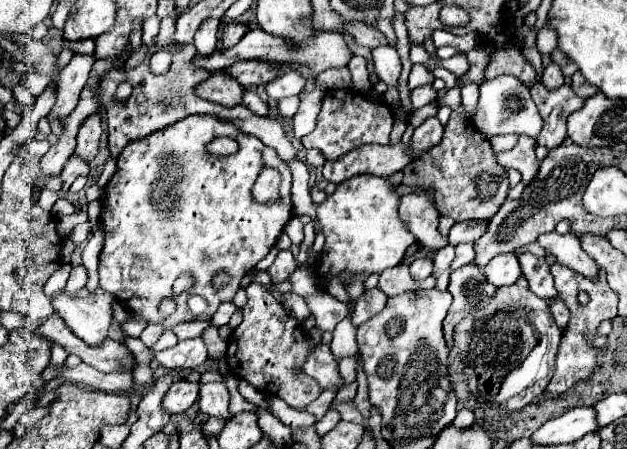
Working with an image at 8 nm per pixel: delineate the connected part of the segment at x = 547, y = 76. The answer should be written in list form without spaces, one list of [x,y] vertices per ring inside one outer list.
[[[550,62],[544,68],[544,72],[542,72],[542,84],[546,88],[560,88],[560,84],[564,84],[564,74],[562,74],[562,70],[560,70],[558,64]]]

